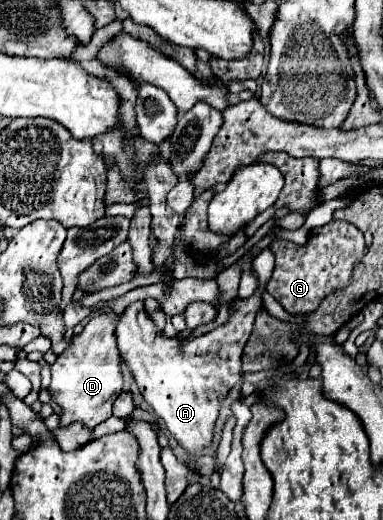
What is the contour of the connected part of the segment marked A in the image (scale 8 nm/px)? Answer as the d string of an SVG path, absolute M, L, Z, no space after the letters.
M265 249L261 255L257 255L253 259L253 269L257 273L259 291L249 299L235 299L235 311L231 311L229 321L195 339L183 341L165 337L163 331L159 331L149 319L143 301L127 305L127 309L119 317L115 337L121 359L131 369L131 375L135 377L135 383L149 407L159 419L163 419L169 433L179 441L179 445L189 453L191 459L195 459L195 453L211 443L219 405L227 397L229 389L237 381L241 381L243 347L251 335L255 315L261 309L261 293L265 291L265 283L273 273L273 265L275 257L271 249Z

